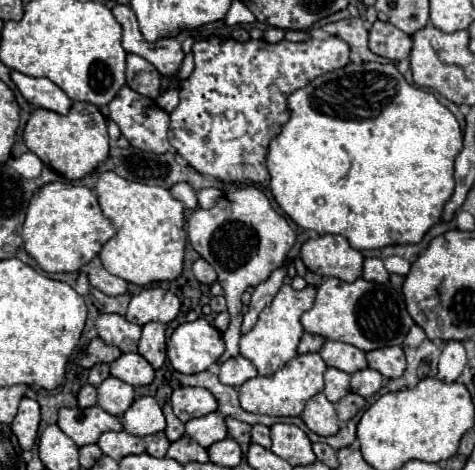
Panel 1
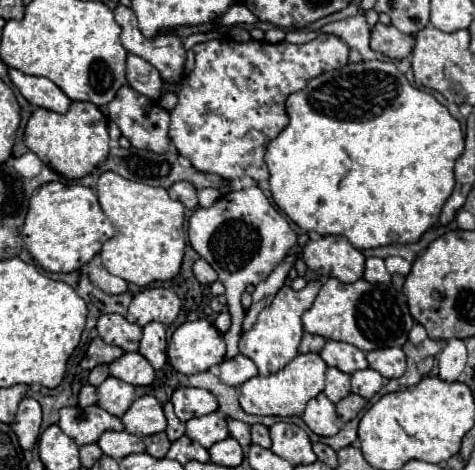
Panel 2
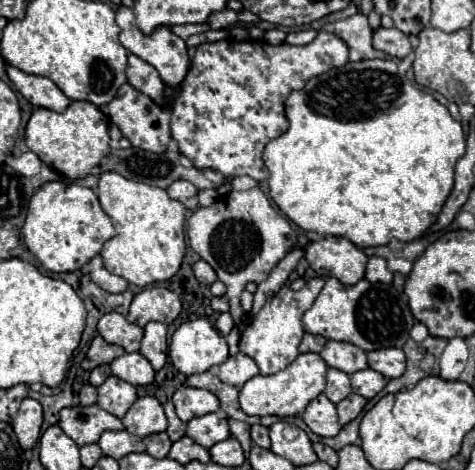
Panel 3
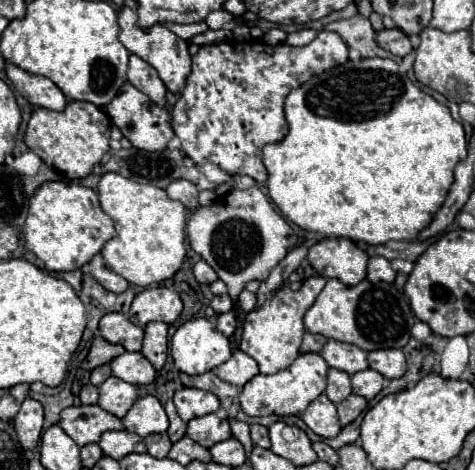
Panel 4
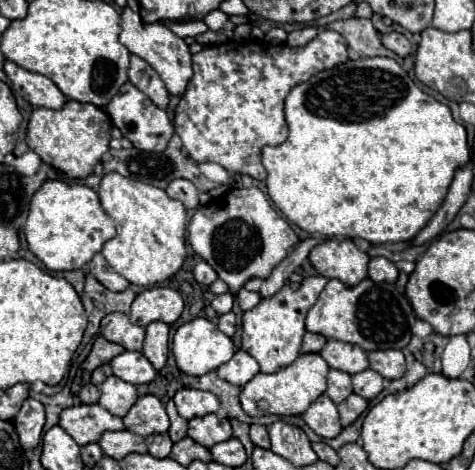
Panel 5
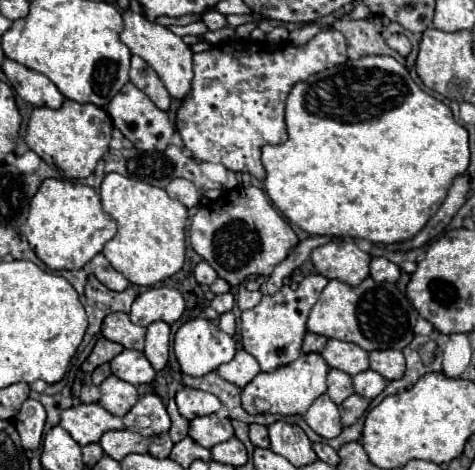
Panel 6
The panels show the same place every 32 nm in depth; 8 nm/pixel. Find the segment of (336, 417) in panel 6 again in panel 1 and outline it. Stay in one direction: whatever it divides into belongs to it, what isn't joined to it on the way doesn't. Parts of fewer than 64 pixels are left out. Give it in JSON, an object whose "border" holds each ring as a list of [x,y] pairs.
{"border":[[[322,392],[306,402],[302,420],[318,436],[332,436],[340,430],[340,420],[336,416],[334,404]]]}

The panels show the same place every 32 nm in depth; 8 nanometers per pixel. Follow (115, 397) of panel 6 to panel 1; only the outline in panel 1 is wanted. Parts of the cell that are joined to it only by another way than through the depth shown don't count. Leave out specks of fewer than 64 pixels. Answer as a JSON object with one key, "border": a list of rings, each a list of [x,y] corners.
{"border":[[[114,376],[106,378],[98,386],[98,406],[104,408],[108,414],[120,418],[130,408],[132,402],[134,402],[134,388]]]}

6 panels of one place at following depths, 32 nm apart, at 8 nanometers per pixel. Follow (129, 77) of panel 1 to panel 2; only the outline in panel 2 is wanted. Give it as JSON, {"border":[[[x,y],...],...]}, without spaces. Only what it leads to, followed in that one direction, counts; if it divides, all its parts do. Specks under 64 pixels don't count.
{"border":[[[128,54],[126,78],[134,90],[148,96],[150,100],[158,102],[162,98],[162,78],[158,70],[152,64],[148,64],[146,60],[142,60],[140,56]]]}

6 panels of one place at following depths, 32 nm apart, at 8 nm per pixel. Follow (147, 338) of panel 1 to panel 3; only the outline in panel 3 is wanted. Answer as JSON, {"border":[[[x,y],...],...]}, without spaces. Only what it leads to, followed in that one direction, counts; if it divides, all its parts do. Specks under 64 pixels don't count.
{"border":[[[148,322],[144,328],[144,338],[140,346],[140,354],[148,358],[154,370],[160,370],[168,358],[168,338],[166,326],[162,322]]]}

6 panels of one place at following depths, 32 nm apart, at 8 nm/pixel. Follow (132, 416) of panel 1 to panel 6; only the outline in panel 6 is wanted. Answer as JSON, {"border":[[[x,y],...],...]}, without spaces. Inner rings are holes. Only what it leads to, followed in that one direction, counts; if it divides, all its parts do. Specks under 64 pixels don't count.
{"border":[[[146,394],[124,416],[124,426],[128,430],[140,432],[142,436],[148,438],[148,436],[154,436],[154,434],[168,432],[170,430],[170,416],[168,416],[162,400],[156,394]],[[136,428],[146,430],[136,430]]]}

